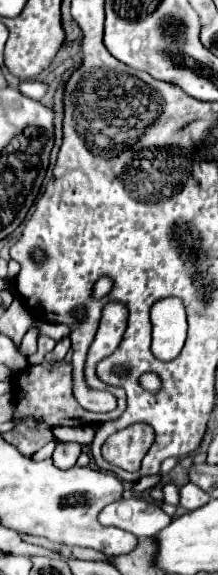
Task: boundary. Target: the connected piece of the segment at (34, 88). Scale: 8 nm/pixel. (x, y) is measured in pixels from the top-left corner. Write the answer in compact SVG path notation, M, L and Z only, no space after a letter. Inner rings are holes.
M25 81L19 85L19 89L23 95L29 95L31 99L41 99L49 87L45 83L39 83L39 81Z

